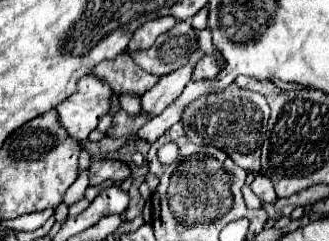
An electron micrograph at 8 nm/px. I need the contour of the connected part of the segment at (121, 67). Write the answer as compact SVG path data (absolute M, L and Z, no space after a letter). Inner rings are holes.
M119 54L113 60L105 60L89 72L91 76L107 82L113 90L113 94L119 98L121 94L137 94L143 96L149 88L153 88L159 80L159 76L153 76L141 68L137 68L127 54Z

